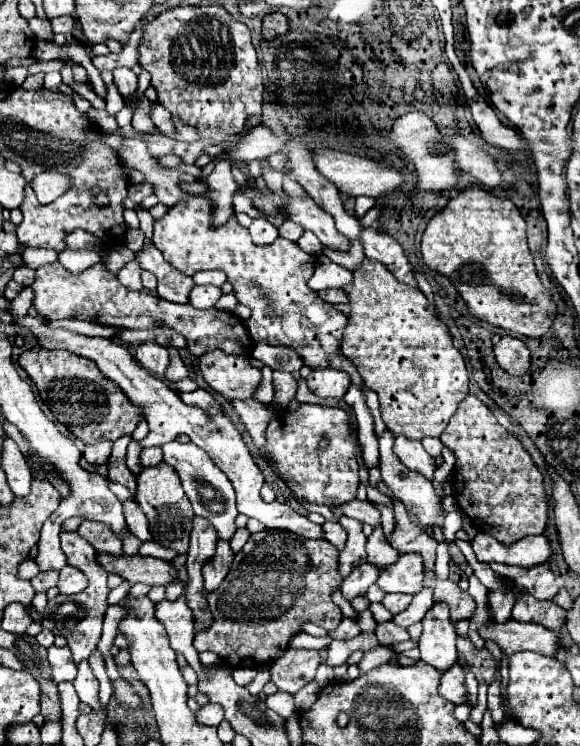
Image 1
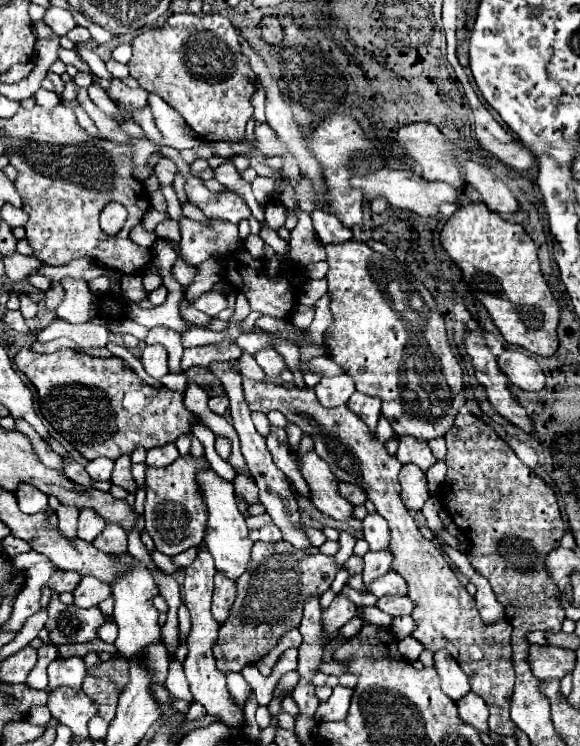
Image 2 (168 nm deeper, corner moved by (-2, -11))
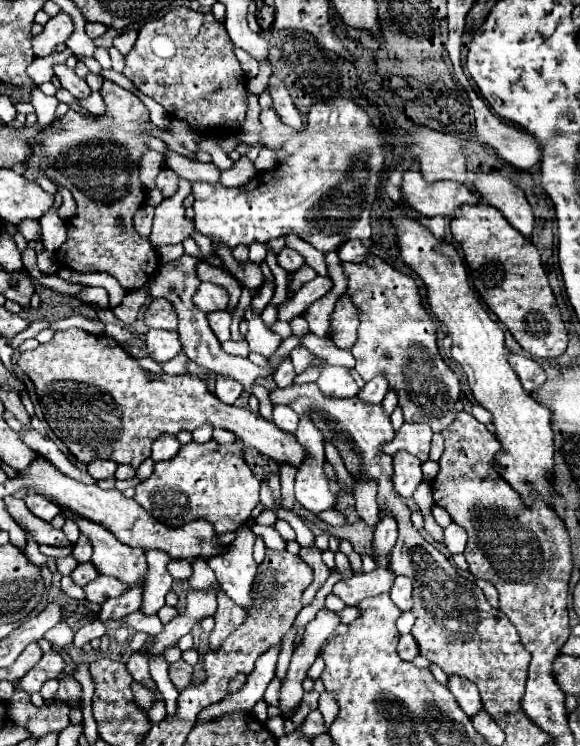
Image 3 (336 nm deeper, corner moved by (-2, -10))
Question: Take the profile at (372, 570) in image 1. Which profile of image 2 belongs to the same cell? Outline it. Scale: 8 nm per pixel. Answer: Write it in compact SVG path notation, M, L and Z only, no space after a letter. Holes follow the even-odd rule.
M384 550L384 552L366 552L364 554L364 572L362 572L364 584L370 584L372 580L384 576L390 570L390 564L392 564L390 550Z

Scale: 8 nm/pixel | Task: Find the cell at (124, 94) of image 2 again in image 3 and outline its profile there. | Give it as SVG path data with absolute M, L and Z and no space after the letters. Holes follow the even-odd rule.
M112 81L104 83L99 92L104 99L106 111L102 115L82 115L70 109L64 119L56 123L56 131L46 139L46 143L40 145L26 161L24 177L34 181L36 173L44 173L48 179L68 187L76 199L76 215L70 219L70 225L66 225L68 239L56 251L60 265L68 265L70 269L84 273L108 273L116 277L124 289L138 289L154 275L158 267L156 249L146 239L138 237L132 227L132 215L140 209L146 197L146 189L138 179L138 165L142 155L148 151L146 137L150 135L150 115L136 95Z

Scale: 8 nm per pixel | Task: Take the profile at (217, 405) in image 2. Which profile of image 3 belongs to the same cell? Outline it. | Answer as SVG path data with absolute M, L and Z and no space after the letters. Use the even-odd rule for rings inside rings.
M218 375L216 379L216 397L224 403L234 403L240 393L244 391L244 387L240 387L240 383L236 383L236 379L228 379L228 375Z

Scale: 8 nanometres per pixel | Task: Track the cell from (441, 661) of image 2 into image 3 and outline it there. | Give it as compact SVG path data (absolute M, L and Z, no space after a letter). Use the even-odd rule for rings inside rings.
M450 677L450 683L448 683L448 689L452 691L452 695L456 697L460 709L468 715L468 717L474 717L476 713L482 711L482 701L480 701L480 693L478 693L478 687L466 679L460 679L460 677Z

